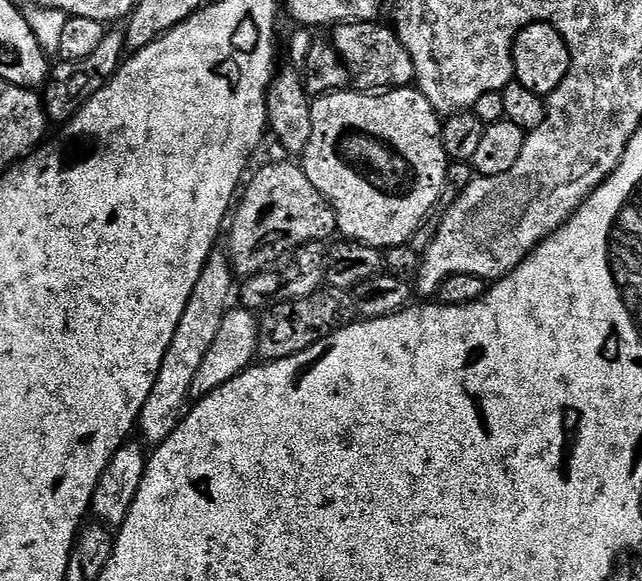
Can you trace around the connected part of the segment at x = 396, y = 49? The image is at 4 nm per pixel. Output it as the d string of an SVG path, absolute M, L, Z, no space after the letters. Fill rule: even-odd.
M384 22L370 24L337 24L331 29L330 43L348 68L351 83L361 92L379 94L393 88L409 87L416 79L414 58L402 46L391 27Z

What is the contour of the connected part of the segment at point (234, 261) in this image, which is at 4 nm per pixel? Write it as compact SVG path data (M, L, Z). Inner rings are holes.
M288 163L292 164L268 164L256 173L253 171L252 181L250 176L243 185L242 195L231 213L227 229L226 255L237 277L247 278L269 271L297 248L328 242L333 239L332 235L337 235L336 215L326 197L316 189L314 182L310 182L310 178L306 178L299 163Z

